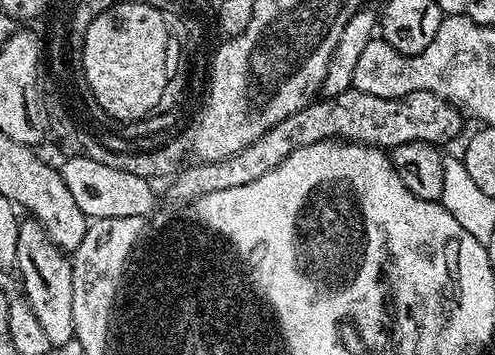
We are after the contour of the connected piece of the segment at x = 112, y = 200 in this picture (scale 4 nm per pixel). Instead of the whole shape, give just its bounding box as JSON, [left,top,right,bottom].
[61,155,156,219]

